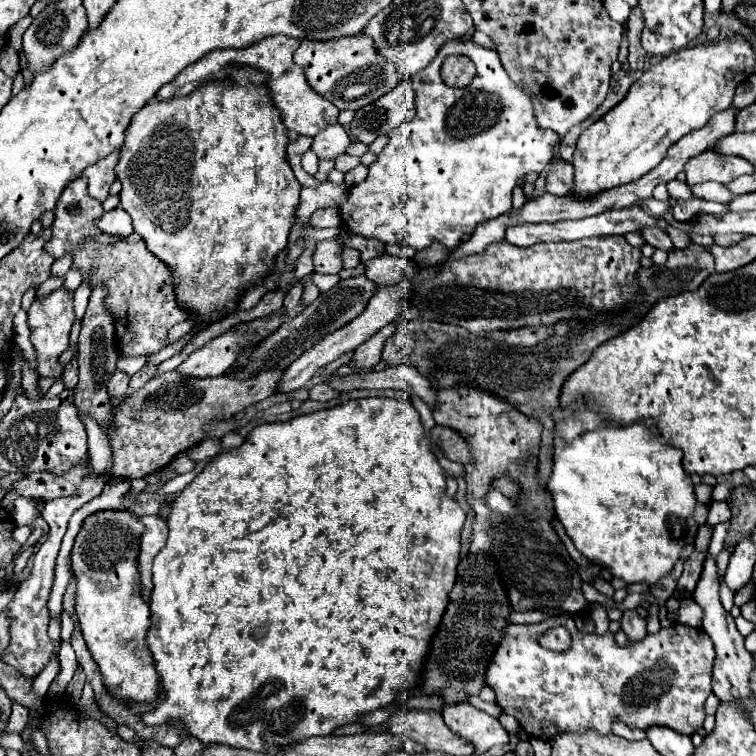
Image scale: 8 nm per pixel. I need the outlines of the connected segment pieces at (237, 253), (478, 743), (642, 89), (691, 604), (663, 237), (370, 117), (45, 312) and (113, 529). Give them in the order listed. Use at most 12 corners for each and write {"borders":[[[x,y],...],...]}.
{"borders":[[[264,73],[152,97],[120,207],[196,325],[286,247],[302,189]],[[470,703],[444,707],[456,735],[484,755],[510,735],[498,719]],[[736,35],[670,53],[590,125],[574,195],[640,179],[754,71]],[[692,597],[680,601],[676,621],[700,627],[702,609]],[[662,229],[642,231],[646,243],[672,251],[674,249],[668,233]],[[412,81],[356,111],[352,135],[372,143],[416,113]],[[62,287],[28,309],[38,375],[60,377],[74,323]],[[128,509],[84,519],[76,617],[116,699],[152,701],[150,603]]]}

